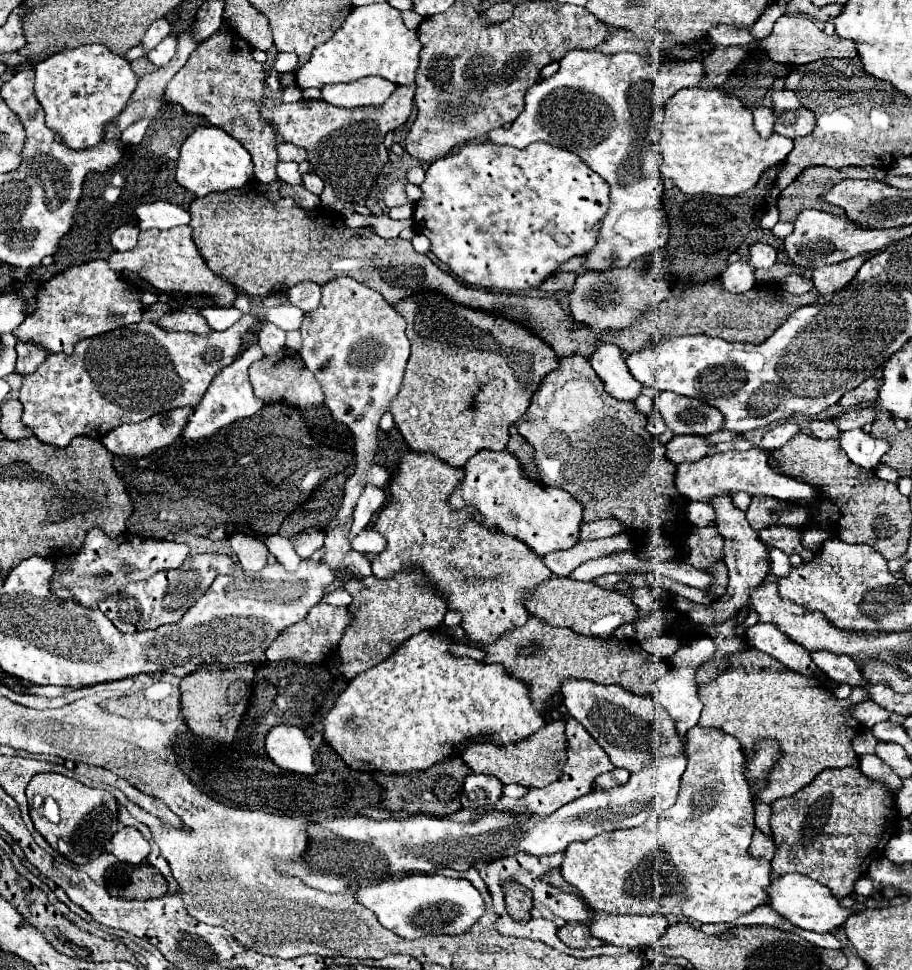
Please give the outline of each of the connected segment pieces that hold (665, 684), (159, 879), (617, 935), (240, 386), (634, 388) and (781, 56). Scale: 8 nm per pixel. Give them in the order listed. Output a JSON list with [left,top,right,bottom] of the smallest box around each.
[[655,637,717,737],[107,863,167,899],[589,913,667,947],[183,345,265,439],[591,343,643,401],[761,15,857,65]]

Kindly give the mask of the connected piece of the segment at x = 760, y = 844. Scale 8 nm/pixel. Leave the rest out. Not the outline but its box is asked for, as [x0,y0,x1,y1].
[749,831,777,861]

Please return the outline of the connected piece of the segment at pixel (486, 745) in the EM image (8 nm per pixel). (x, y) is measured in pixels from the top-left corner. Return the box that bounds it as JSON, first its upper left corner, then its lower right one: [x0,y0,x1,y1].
[461,721,567,787]

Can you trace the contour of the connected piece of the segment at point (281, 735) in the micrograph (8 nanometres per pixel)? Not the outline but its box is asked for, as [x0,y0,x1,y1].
[265,725,319,775]

